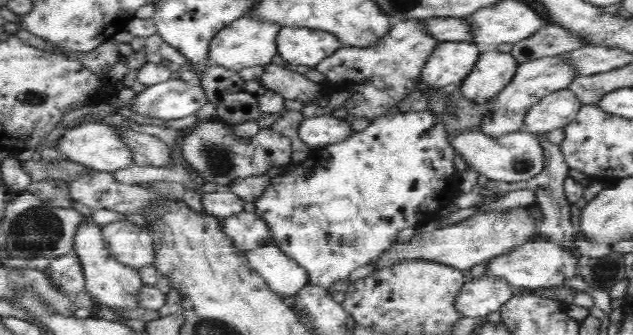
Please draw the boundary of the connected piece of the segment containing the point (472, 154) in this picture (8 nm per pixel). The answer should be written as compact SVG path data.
M473 129L463 132L456 140L451 142L456 153L460 153L468 165L472 165L481 175L489 180L504 182L531 181L539 177L547 167L547 155L544 147L533 133L524 129L517 133L509 134L498 140L492 140L482 131Z

